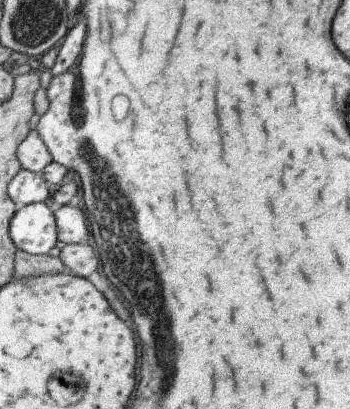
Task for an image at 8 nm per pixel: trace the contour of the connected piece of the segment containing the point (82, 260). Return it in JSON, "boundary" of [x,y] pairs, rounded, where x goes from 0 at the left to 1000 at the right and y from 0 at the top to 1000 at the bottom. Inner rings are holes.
{"boundary":[[[249,594],[180,601],[166,631],[189,665],[237,682],[249,682],[283,650],[283,636],[277,636],[266,606],[257,606]]]}

